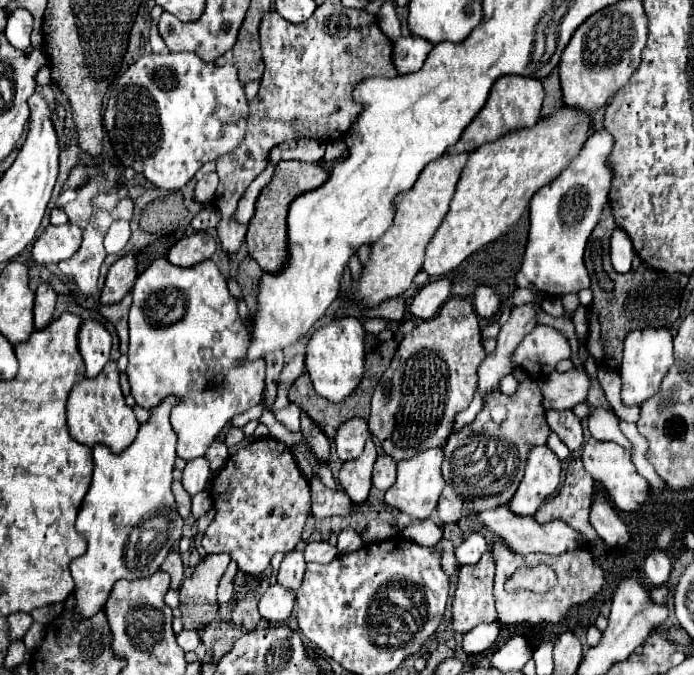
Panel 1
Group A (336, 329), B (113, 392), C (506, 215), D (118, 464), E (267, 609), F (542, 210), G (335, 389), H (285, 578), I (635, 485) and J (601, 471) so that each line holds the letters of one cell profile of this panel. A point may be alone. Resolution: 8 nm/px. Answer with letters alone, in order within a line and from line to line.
A G
B
C
D
E
F
H
I J

